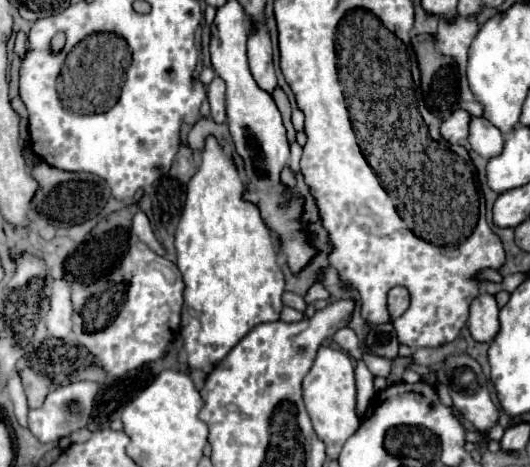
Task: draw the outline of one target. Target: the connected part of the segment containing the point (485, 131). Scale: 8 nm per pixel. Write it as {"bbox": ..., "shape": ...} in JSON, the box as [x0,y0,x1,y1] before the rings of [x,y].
{"bbox":[469,118,505,160],"shape":[[[473,118],[471,130],[469,130],[469,142],[477,154],[481,154],[483,158],[489,160],[489,158],[495,158],[503,152],[505,136],[487,118]]]}

